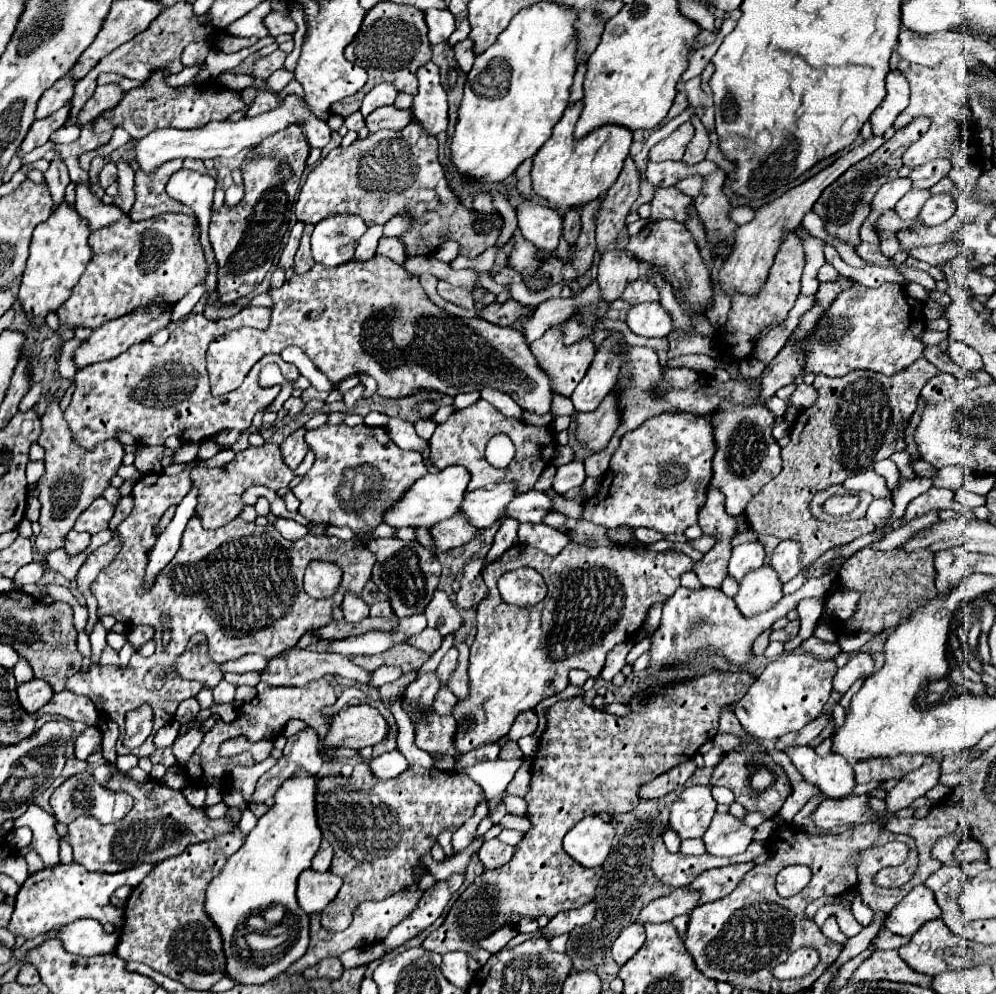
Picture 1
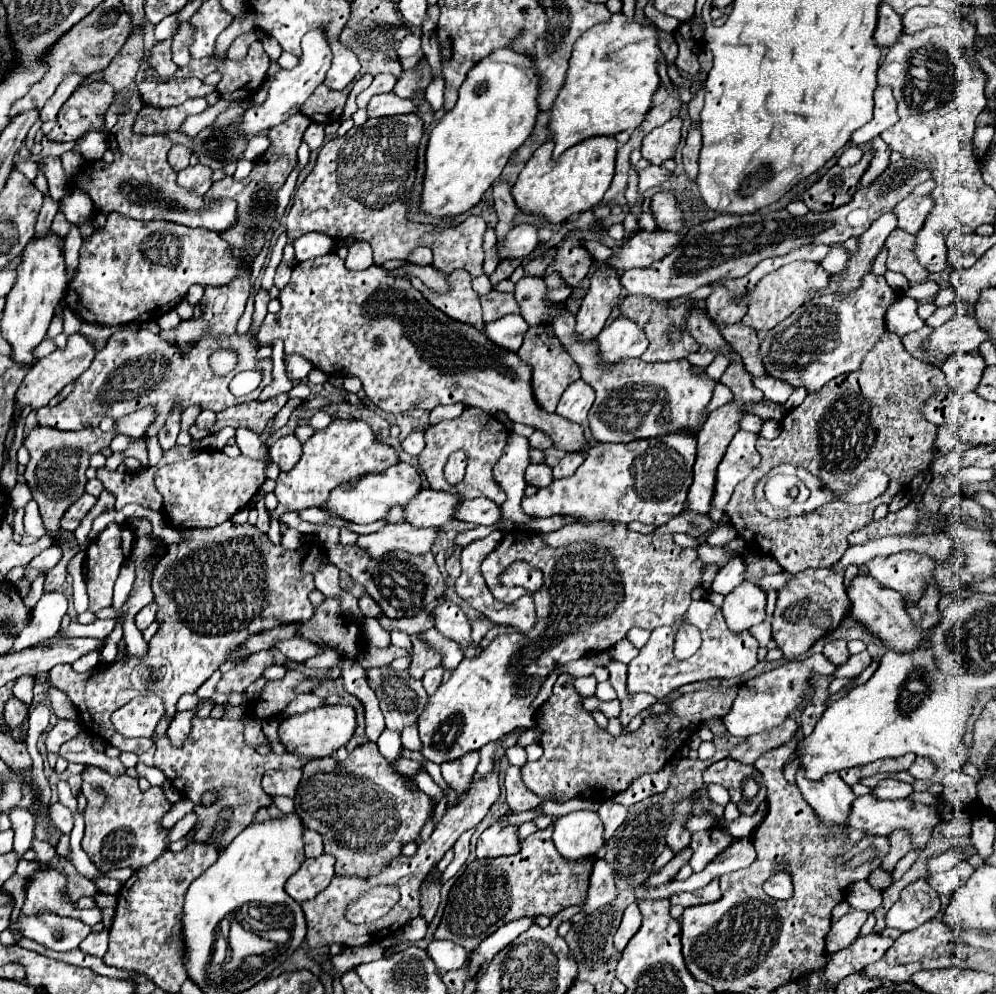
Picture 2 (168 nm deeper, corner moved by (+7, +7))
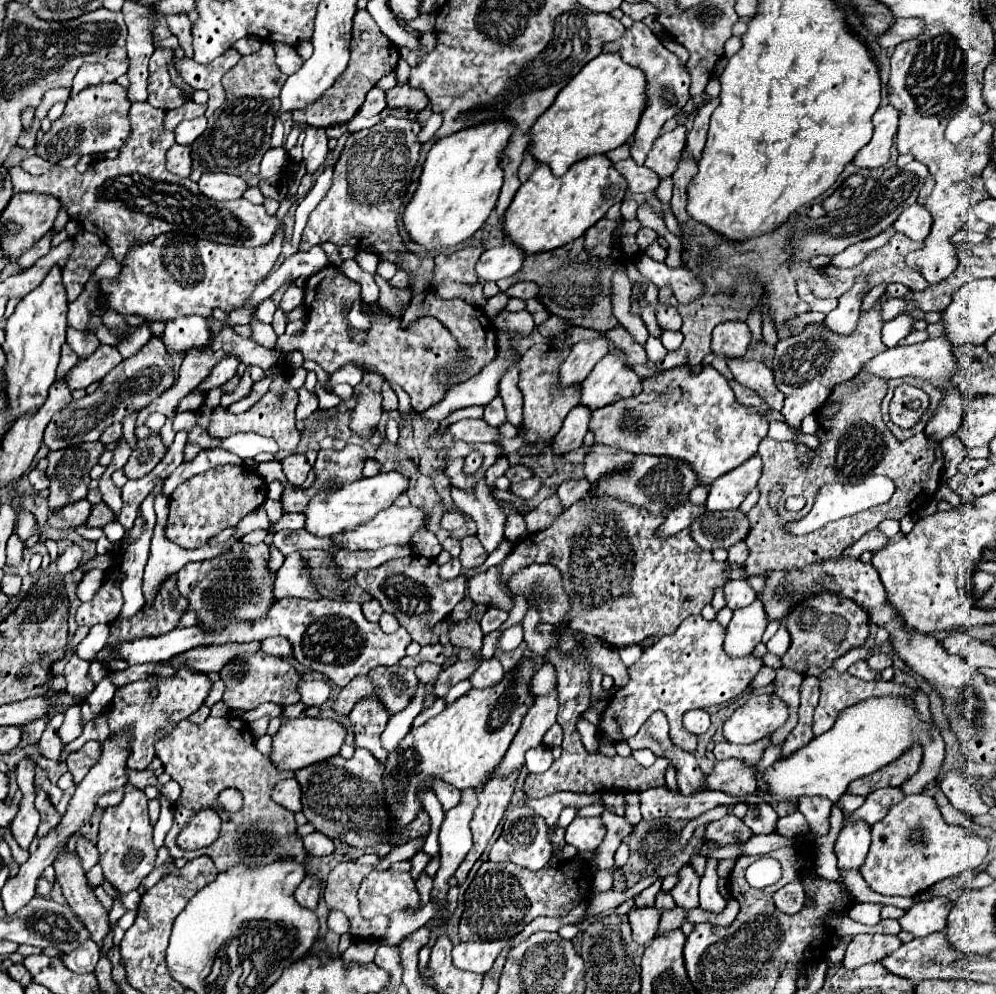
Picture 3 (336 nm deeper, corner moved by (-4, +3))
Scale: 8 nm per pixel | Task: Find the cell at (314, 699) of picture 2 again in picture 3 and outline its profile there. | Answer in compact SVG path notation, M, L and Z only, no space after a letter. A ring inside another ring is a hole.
M260 704L260 708L256 708L256 710L250 710L250 712L246 712L242 718L246 720L246 722L254 722L254 720L258 720L258 718L262 718L262 716L270 716L270 718L282 718L282 708L278 708L276 704Z

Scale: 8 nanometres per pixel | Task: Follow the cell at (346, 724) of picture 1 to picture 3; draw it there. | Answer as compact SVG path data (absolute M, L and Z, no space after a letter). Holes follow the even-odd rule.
M298 716L296 720L286 720L280 726L280 730L272 736L272 752L268 760L278 770L300 770L318 760L336 756L340 752L340 746L344 744L344 738L346 738L346 728L334 720Z

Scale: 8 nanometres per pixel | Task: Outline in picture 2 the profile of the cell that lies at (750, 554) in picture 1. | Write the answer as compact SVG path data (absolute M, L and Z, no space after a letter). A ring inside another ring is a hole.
M731 556L729 562L719 568L711 588L715 592L729 594L735 586L739 586L745 580L745 572L747 572L747 560L743 556Z

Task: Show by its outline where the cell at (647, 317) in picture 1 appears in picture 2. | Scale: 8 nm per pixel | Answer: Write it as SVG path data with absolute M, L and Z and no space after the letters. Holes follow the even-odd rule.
M617 316L605 330L599 334L599 352L601 360L607 364L619 362L621 358L641 356L647 348L645 330L627 316Z

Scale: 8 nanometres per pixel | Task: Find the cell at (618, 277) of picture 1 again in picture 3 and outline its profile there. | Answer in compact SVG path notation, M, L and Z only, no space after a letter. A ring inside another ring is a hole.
M598 338L596 342L578 342L560 366L560 386L566 388L584 382L592 368L608 354L608 350L610 342L606 338Z

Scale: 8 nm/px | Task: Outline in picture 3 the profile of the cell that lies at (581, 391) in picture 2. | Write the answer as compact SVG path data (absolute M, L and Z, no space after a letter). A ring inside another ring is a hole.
M576 406L572 412L568 412L564 426L556 434L556 442L552 442L552 452L554 460L562 458L568 452L574 452L582 446L584 434L588 432L588 422L590 422L590 410L586 406Z

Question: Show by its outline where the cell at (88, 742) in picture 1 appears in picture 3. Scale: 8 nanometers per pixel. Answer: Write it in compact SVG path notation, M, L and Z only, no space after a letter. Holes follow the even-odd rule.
M56 712L56 714L50 718L50 722L48 722L48 726L46 726L44 734L42 734L42 738L38 740L36 748L38 748L38 752L40 752L44 758L58 760L60 752L64 750L64 746L62 746L60 738L58 738L58 728L62 726L62 722L64 722L64 714Z

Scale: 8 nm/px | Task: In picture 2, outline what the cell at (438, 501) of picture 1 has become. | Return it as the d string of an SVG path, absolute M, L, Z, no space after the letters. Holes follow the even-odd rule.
M399 462L381 474L367 474L349 486L341 486L341 490L333 490L333 498L329 498L329 506L325 506L331 514L341 516L355 524L369 524L387 516L391 506L407 506L411 498L415 498L423 490L423 478L417 468L411 464Z

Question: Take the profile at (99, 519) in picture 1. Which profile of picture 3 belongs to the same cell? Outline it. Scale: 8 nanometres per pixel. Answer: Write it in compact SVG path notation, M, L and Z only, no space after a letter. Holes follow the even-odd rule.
M78 500L74 504L62 506L56 512L48 512L48 526L52 528L60 528L60 530L68 530L74 526L80 526L86 522L88 514L90 514L92 504L86 500Z

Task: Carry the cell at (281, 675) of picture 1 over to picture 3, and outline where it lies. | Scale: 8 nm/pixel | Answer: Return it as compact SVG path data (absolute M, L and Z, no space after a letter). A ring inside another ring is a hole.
M366 698L364 702L356 704L356 710L352 710L350 722L354 728L354 746L366 748L380 764L384 764L388 752L380 742L380 734L386 728L388 712L382 708L382 704L376 698Z

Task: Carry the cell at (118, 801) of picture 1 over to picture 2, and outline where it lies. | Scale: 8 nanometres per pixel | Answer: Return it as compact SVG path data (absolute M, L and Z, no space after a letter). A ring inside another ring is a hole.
M55 802L49 806L49 816L51 816L51 822L55 824L55 828L63 834L69 834L71 828L73 828L73 816L71 816L71 810L65 808L61 802Z

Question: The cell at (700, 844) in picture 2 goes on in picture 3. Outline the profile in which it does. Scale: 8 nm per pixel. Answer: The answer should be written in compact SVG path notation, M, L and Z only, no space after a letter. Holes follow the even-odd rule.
M714 858L708 860L706 874L700 882L700 908L706 912L712 912L712 914L720 914L726 908L726 900L720 896L720 892L716 888L716 880L718 880L716 864L718 864L718 860L714 860Z

